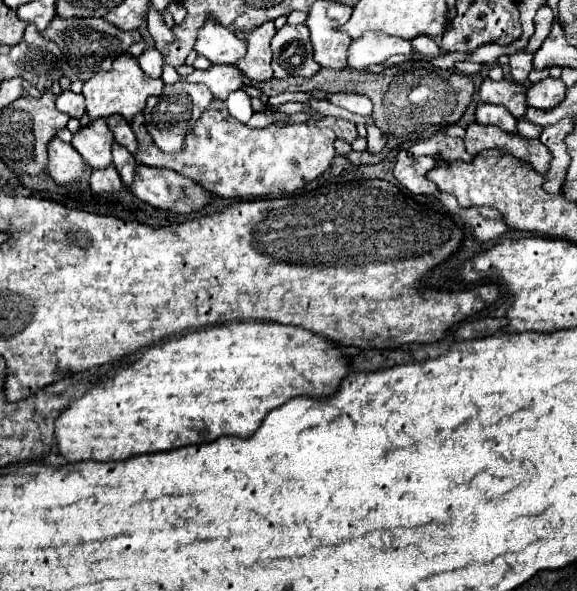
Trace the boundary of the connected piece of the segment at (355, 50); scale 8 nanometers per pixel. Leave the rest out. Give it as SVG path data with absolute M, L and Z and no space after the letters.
M367 32L361 38L353 40L349 46L349 66L357 64L379 64L395 54L409 56L413 52L411 42L403 38L393 38L387 34Z

